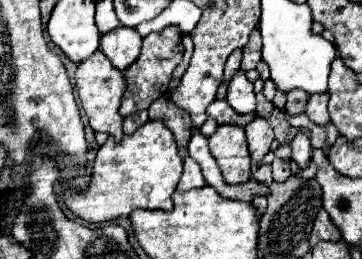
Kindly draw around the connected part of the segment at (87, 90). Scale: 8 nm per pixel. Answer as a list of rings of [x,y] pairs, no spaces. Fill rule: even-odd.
[[[100,50],[94,52],[88,60],[80,62],[76,68],[76,90],[80,96],[82,108],[88,116],[88,124],[92,126],[94,132],[106,132],[106,134],[114,136],[118,142],[122,140],[122,116],[118,114],[118,108],[120,108],[124,88],[126,88],[124,74],[118,72],[110,64],[106,54],[102,54]]]

